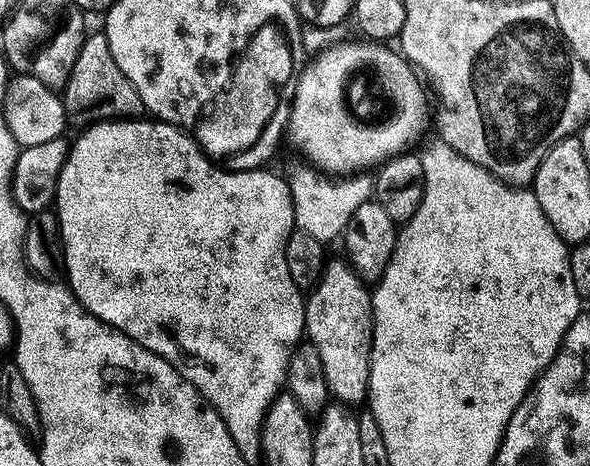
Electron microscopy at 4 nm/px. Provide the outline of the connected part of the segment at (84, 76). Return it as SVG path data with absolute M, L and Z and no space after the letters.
M102 32L89 33L81 41L76 59L70 63L72 71L64 84L62 101L67 117L80 124L91 124L101 120L136 120L145 113L142 96L134 92L134 84L122 76L122 68L110 52L110 44Z

